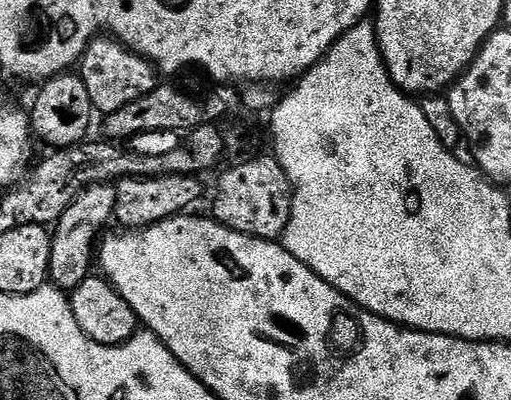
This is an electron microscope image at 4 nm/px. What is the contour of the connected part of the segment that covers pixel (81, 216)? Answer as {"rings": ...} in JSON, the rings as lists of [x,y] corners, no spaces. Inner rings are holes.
{"rings":[[[94,183],[77,200],[65,210],[57,219],[51,234],[51,265],[49,266],[49,279],[52,286],[60,287],[66,293],[73,292],[84,279],[90,278],[92,267],[95,267],[95,248],[102,238],[105,226],[109,219],[114,218],[116,186],[108,183]]]}

